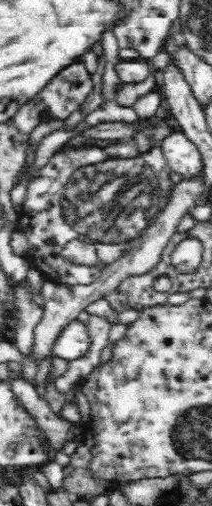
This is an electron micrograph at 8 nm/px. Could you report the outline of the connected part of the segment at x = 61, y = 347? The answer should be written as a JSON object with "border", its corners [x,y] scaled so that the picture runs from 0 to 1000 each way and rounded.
{"border":[[[354,630],[264,668],[255,702],[344,713],[406,704],[429,684],[434,670],[410,644],[396,636]]]}

